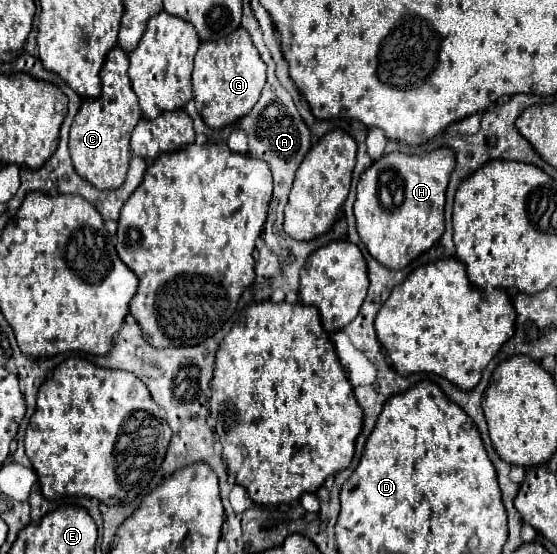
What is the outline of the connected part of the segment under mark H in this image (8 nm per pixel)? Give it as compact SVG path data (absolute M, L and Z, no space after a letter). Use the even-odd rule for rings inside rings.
M444 147L422 155L388 153L362 173L354 203L356 229L380 265L404 269L442 237L446 187L454 165L454 151Z

